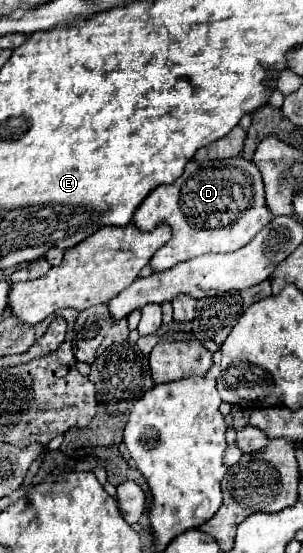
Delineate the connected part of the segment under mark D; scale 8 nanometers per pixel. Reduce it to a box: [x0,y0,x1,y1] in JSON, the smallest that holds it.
[132,156,272,272]

